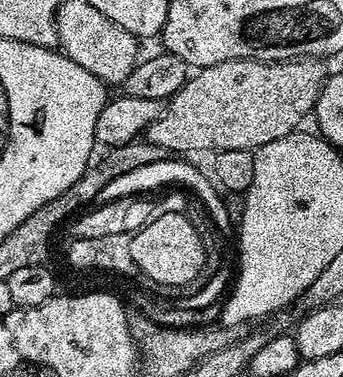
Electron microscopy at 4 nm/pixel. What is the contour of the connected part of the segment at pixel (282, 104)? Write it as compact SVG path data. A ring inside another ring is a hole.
M293 59L291 61L227 61L226 63L214 63L205 69L196 69L195 72L189 76L188 80L183 82L173 92L170 98L172 106L165 108L161 112L158 120L148 128L146 140L151 145L157 145L163 149L167 149L172 155L188 155L184 153L205 153L211 154L213 151L221 149L222 151L234 151L235 149L250 149L257 150L262 148L266 143L274 143L274 139L282 139L282 135L290 135L297 132L301 128L300 125L304 120L309 120L310 114L316 108L316 100L322 91L326 80L326 72L324 73L325 62L320 59Z

